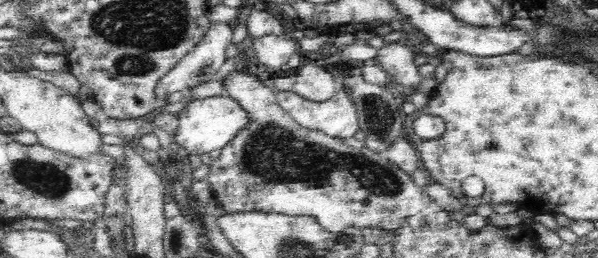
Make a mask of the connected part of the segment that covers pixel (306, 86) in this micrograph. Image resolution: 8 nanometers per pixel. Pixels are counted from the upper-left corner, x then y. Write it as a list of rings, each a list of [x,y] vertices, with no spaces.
[[[308,60],[294,72],[296,81],[293,90],[309,100],[325,101],[339,86],[339,78],[326,64]]]

